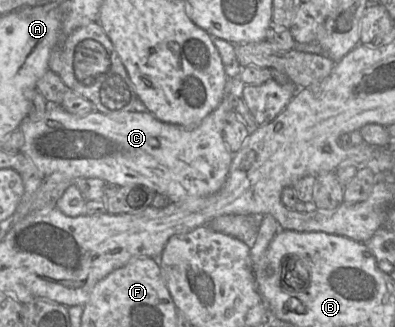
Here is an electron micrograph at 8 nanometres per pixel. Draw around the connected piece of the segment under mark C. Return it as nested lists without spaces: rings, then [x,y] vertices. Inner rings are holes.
[[[228,94],[227,96],[224,96],[217,108],[212,111],[208,116],[206,116],[200,123],[193,127],[183,127],[176,124],[162,122],[158,120],[149,111],[136,112],[132,110],[115,115],[107,115],[97,110],[94,110],[85,115],[76,115],[67,112],[58,104],[48,104],[47,102],[47,111],[42,119],[40,119],[39,121],[31,121],[25,118],[21,123],[19,129],[24,135],[24,144],[22,146],[22,152],[32,160],[32,162],[35,164],[35,166],[44,178],[47,178],[53,174],[61,174],[72,181],[75,181],[78,178],[100,178],[106,183],[114,183],[118,186],[129,184],[142,184],[154,190],[157,194],[166,195],[171,200],[171,202],[182,201],[190,197],[204,197],[219,191],[225,184],[226,179],[228,177],[234,153],[229,150],[224,141],[223,123],[226,114],[230,111],[235,111],[235,100],[236,96],[234,94]]]

